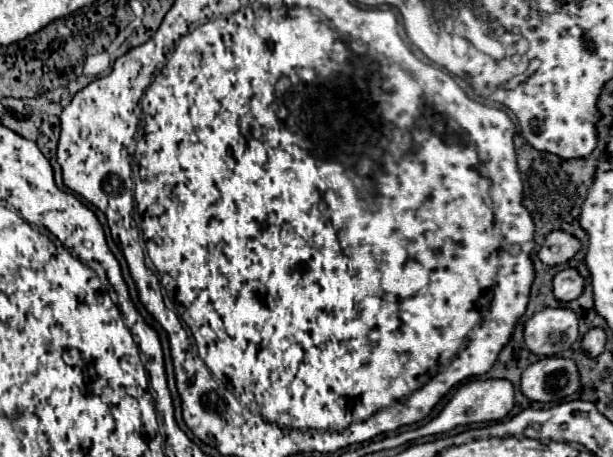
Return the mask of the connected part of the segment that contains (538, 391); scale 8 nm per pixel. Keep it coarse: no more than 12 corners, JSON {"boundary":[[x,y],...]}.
{"boundary":[[544,357],[522,373],[520,389],[560,403],[580,387],[572,359]]}

